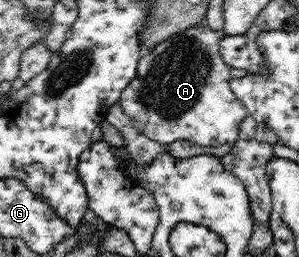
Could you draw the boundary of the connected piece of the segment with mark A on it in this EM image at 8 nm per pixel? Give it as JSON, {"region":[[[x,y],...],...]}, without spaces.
{"region":[[[204,22],[180,31],[153,49],[143,52],[136,75],[123,89],[118,102],[125,116],[133,120],[134,127],[143,139],[148,138],[164,146],[173,141],[189,140],[205,147],[217,147],[224,143],[233,145],[240,139],[241,123],[249,114],[229,83],[245,75],[237,75],[239,71],[231,69],[220,56],[220,41],[225,36],[223,29],[213,30]]]}

